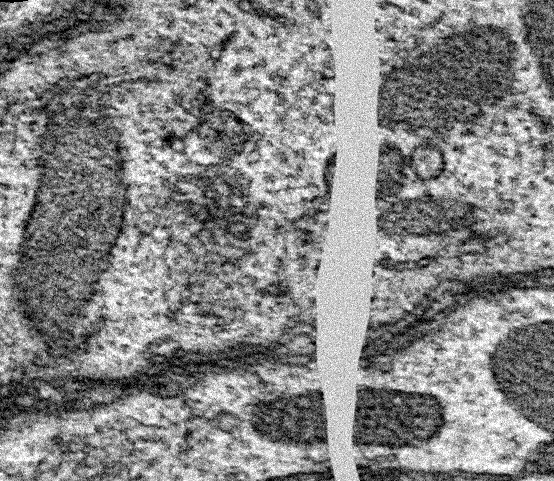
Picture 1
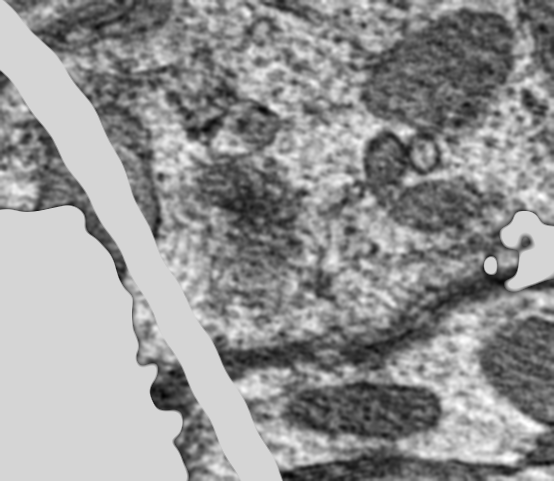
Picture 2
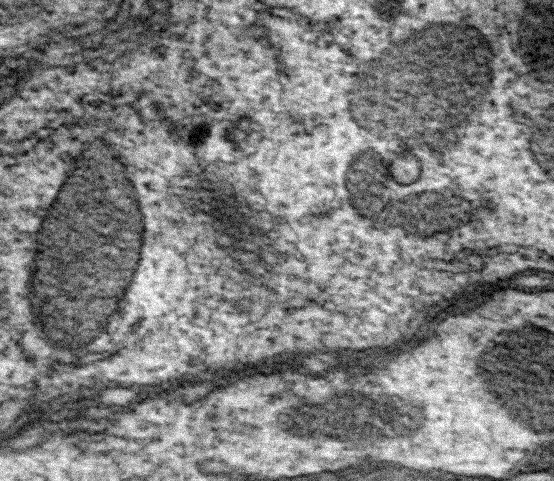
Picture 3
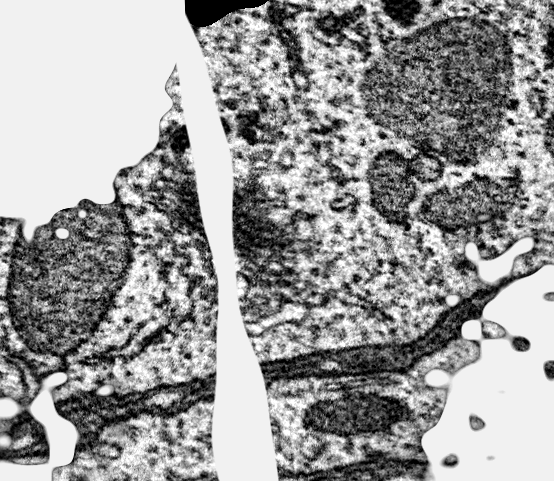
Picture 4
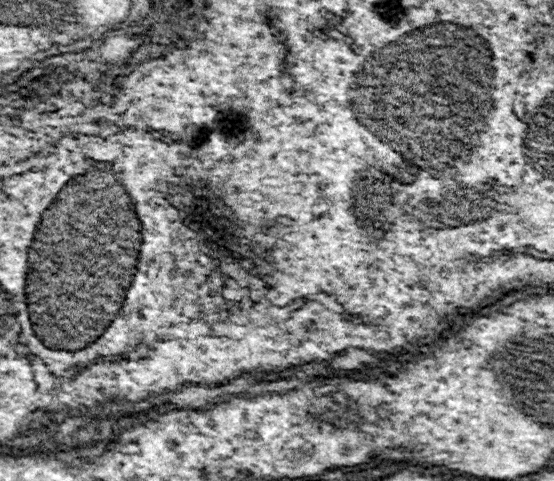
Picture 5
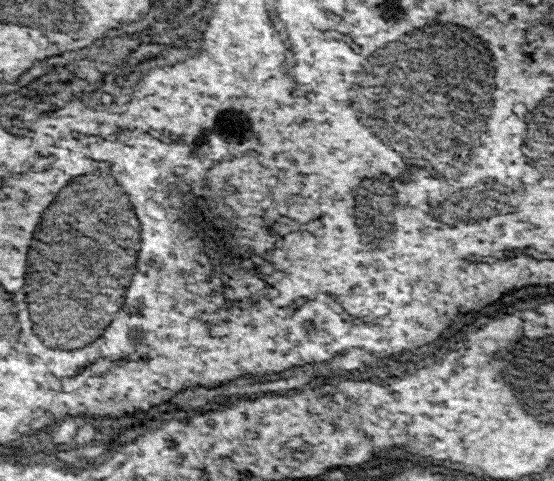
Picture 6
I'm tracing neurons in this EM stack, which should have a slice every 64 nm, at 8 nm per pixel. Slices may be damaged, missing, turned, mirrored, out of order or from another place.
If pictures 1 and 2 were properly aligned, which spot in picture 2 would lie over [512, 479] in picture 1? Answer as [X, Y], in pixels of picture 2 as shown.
[506, 471]

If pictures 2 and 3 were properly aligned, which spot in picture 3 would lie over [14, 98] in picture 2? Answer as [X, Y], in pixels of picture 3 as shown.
[35, 84]

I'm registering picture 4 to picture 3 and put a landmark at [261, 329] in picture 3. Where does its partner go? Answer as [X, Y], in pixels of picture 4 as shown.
[277, 325]

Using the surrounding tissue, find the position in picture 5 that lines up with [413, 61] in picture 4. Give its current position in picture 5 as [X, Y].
[399, 64]

